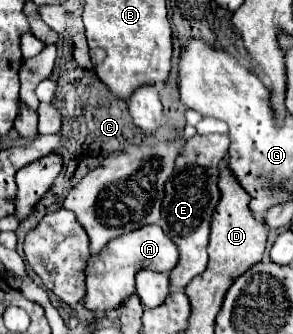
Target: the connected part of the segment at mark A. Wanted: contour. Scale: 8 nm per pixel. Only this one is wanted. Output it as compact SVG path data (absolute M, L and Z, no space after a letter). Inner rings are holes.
M142 226L134 232L128 232L124 236L118 236L102 248L100 254L92 254L88 260L88 266L84 270L86 274L86 294L82 298L82 306L90 312L106 312L106 310L118 310L136 290L134 288L134 276L140 270L157 270L170 272L178 264L178 248L176 244L162 232L160 226Z

